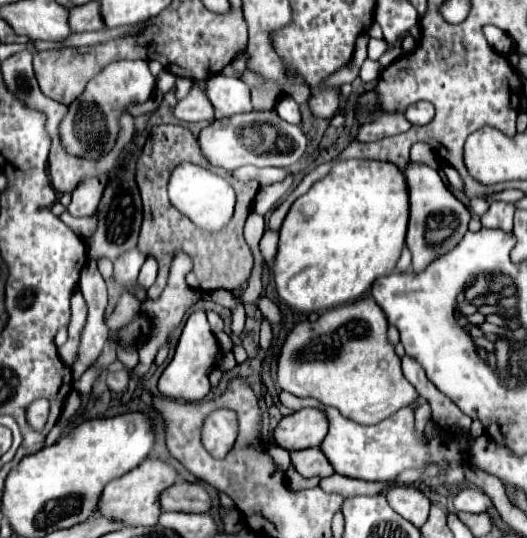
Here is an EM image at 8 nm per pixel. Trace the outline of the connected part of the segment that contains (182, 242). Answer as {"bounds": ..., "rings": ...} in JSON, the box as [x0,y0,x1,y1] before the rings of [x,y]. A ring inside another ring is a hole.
{"bounds":[137,124,259,298],"rings":[[[165,124],[165,126],[153,126],[149,132],[149,138],[143,146],[143,152],[137,162],[137,186],[143,198],[143,224],[141,224],[141,234],[139,234],[139,250],[147,256],[155,256],[159,262],[159,274],[155,284],[149,288],[147,296],[157,298],[163,288],[167,286],[167,276],[171,268],[171,260],[175,252],[187,252],[193,262],[193,270],[187,274],[187,284],[199,292],[209,292],[209,290],[237,290],[243,282],[247,282],[251,270],[253,270],[253,252],[249,244],[243,238],[243,224],[251,212],[253,198],[259,190],[259,184],[255,180],[243,182],[235,180],[235,176],[227,170],[223,170],[223,178],[231,182],[231,186],[237,192],[237,204],[235,204],[235,216],[223,228],[217,236],[205,236],[199,232],[195,226],[191,226],[191,220],[181,214],[167,198],[167,182],[173,172],[173,168],[181,162],[193,162],[193,164],[209,164],[199,152],[197,138],[185,128],[185,126],[175,126],[175,124]]]}

